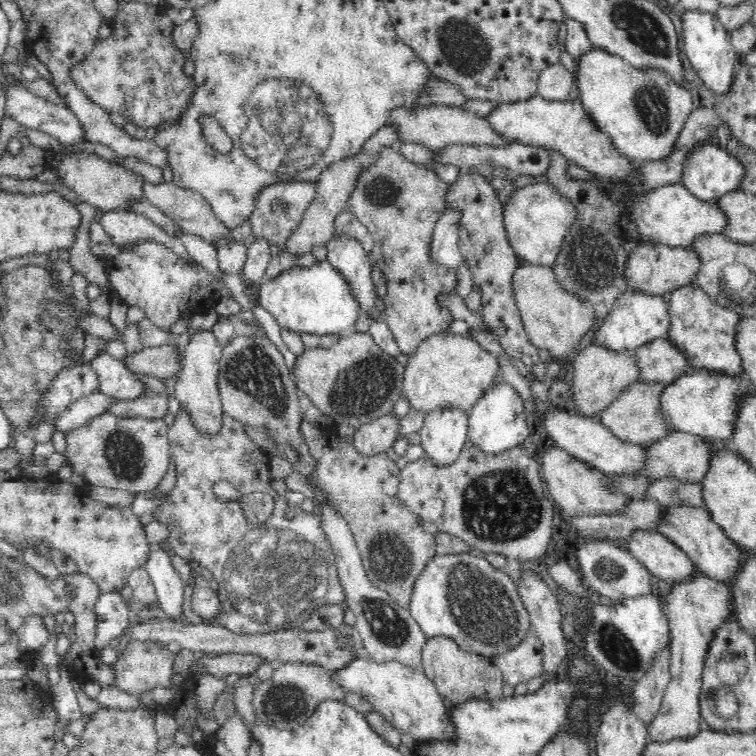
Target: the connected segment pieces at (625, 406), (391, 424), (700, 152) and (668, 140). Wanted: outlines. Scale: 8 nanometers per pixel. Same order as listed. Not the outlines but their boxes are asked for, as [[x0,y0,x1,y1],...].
[[598,380,672,448],[353,412,401,454],[682,145,746,202],[577,48,695,163]]

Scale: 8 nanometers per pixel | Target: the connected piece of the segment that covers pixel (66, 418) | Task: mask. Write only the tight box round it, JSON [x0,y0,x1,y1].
[55,391,114,431]

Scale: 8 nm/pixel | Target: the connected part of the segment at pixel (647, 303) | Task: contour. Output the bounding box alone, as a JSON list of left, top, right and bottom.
[595,286,672,351]

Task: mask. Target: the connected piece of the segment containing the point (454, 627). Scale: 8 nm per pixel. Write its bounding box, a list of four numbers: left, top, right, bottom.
[408,553,533,659]

